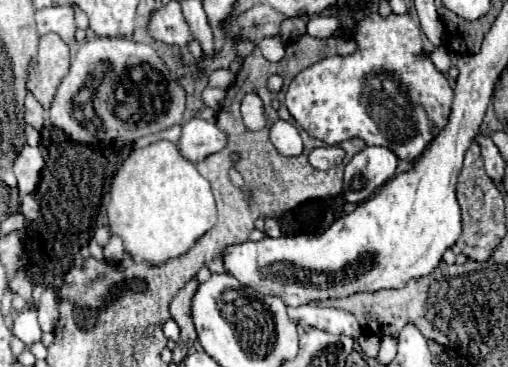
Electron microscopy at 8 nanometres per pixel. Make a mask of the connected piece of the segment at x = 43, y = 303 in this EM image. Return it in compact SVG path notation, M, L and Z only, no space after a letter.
M48 287L44 289L40 301L38 301L38 321L44 333L54 331L54 325L58 321L58 299L56 299L56 289Z

